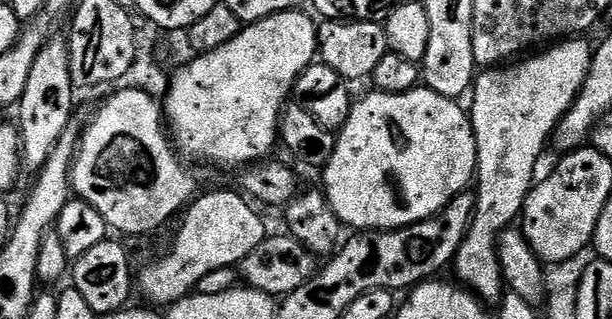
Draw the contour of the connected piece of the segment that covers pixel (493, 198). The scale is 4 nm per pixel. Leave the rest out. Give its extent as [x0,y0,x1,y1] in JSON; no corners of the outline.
[451,38,593,302]

